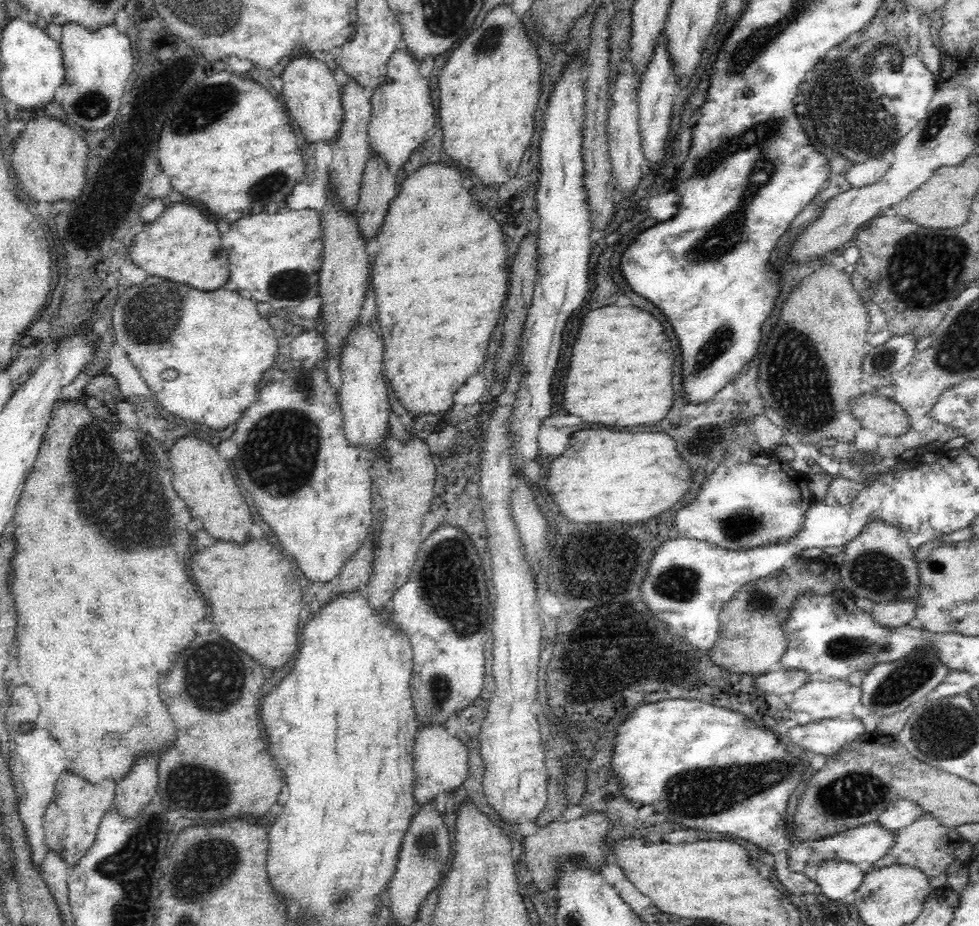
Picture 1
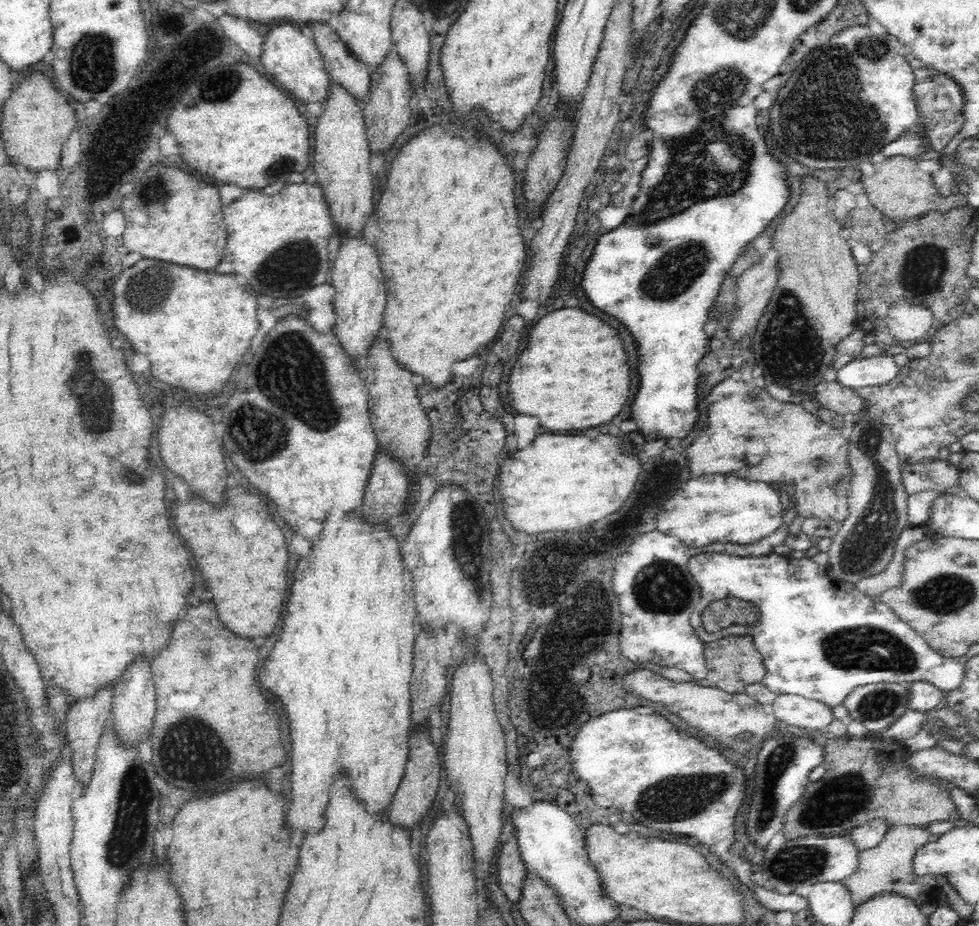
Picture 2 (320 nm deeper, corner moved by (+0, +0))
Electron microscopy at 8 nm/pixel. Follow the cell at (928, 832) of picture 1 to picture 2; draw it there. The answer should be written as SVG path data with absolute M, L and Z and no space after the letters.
M892 825L878 846L860 851L858 870L847 876L843 883L850 890L852 900L857 907L862 901L874 893L891 890L910 897L918 905L928 902L930 896L936 896L941 887L936 881L936 875L914 874L913 862L917 850L930 840L930 831L925 825Z

